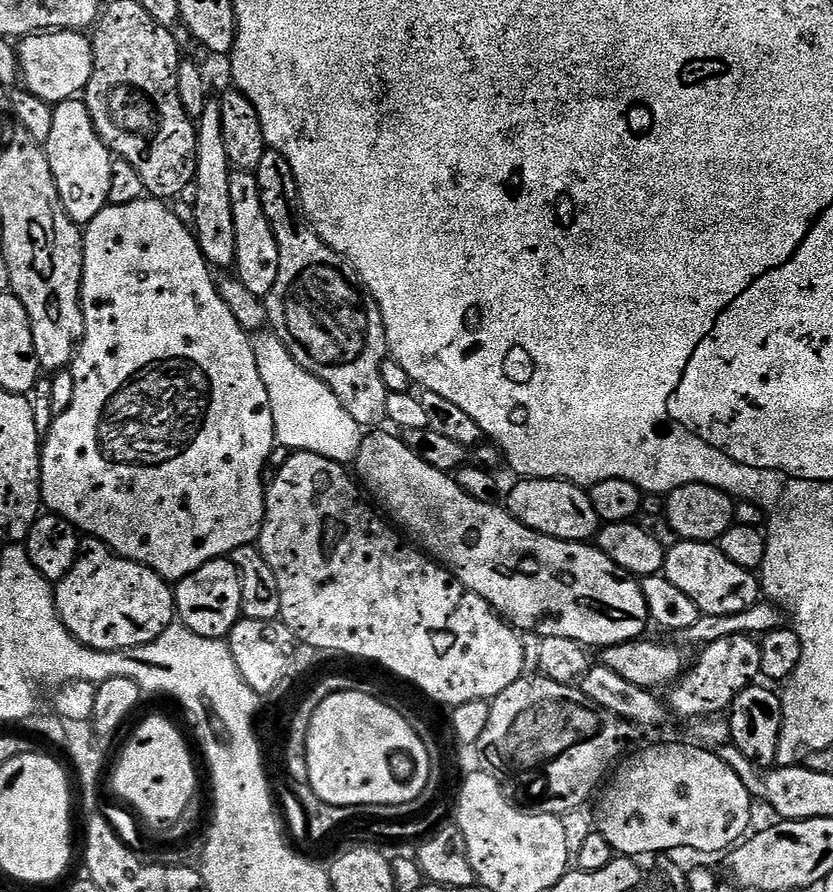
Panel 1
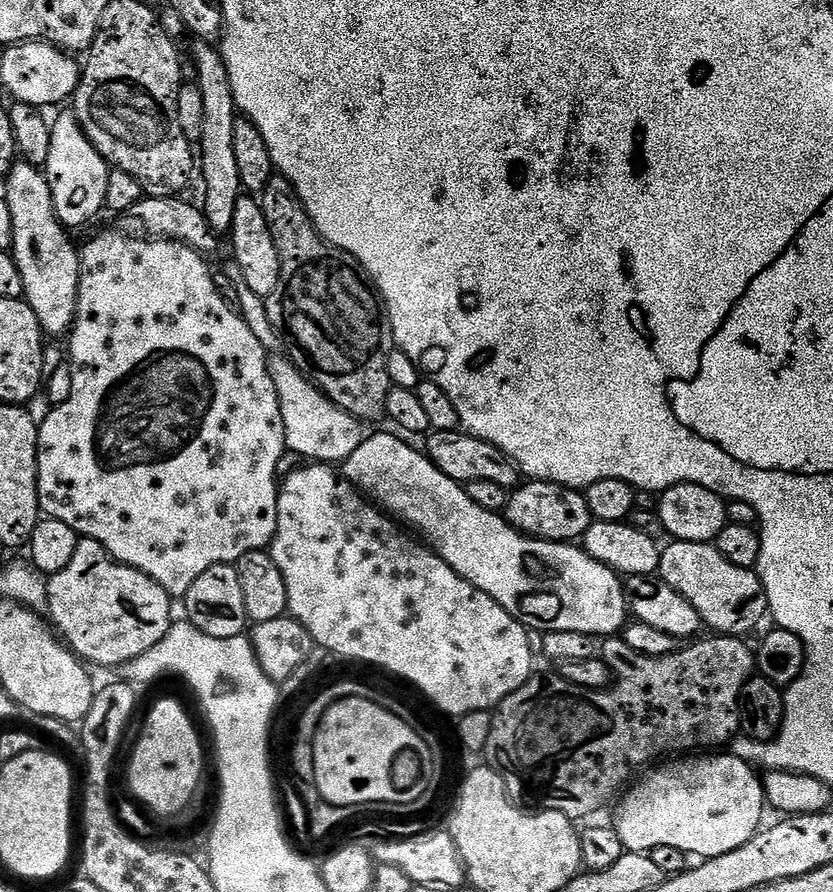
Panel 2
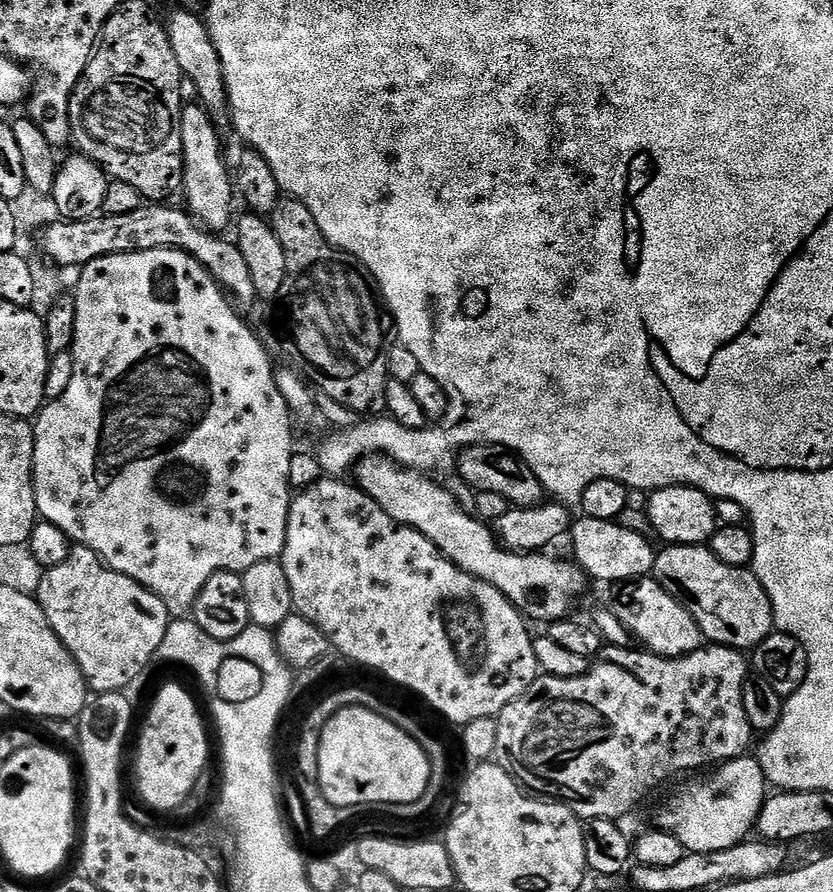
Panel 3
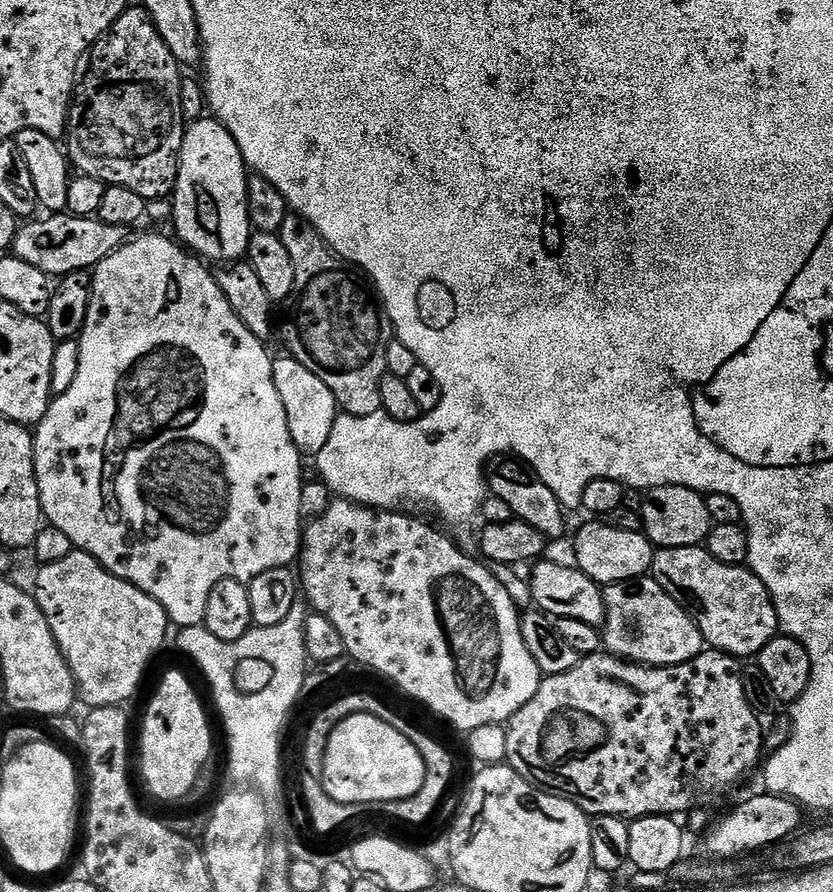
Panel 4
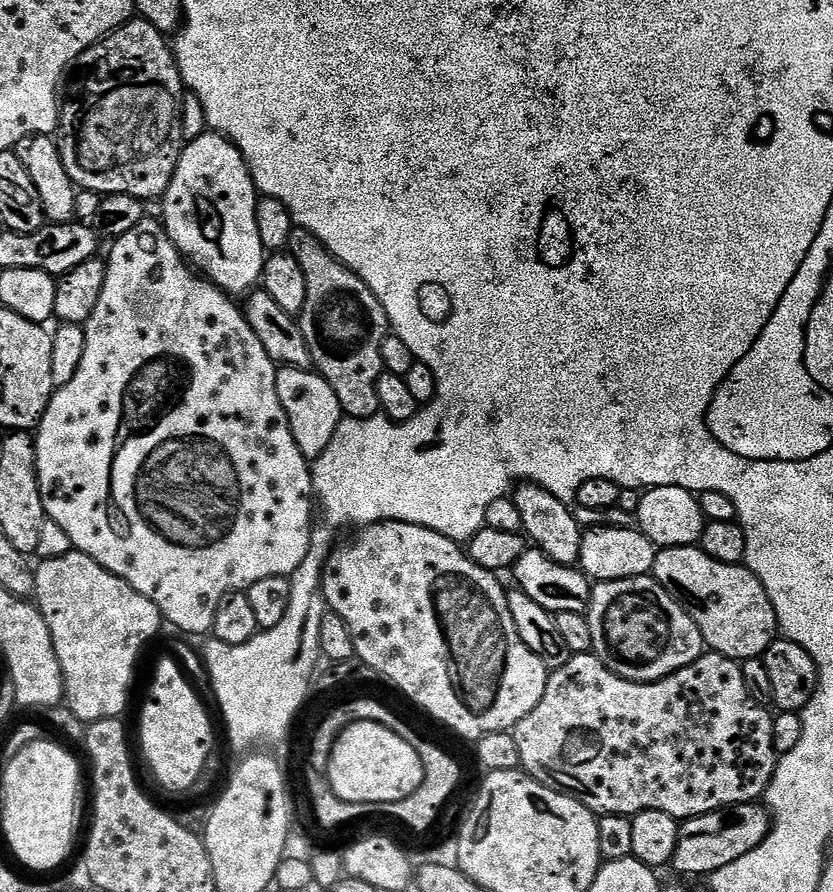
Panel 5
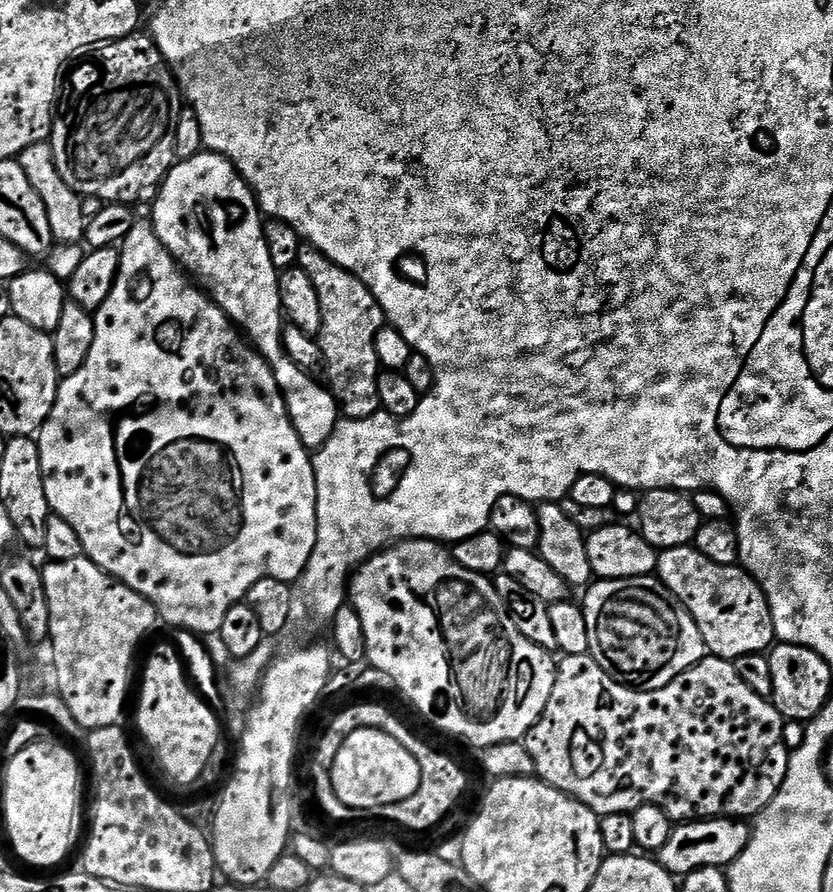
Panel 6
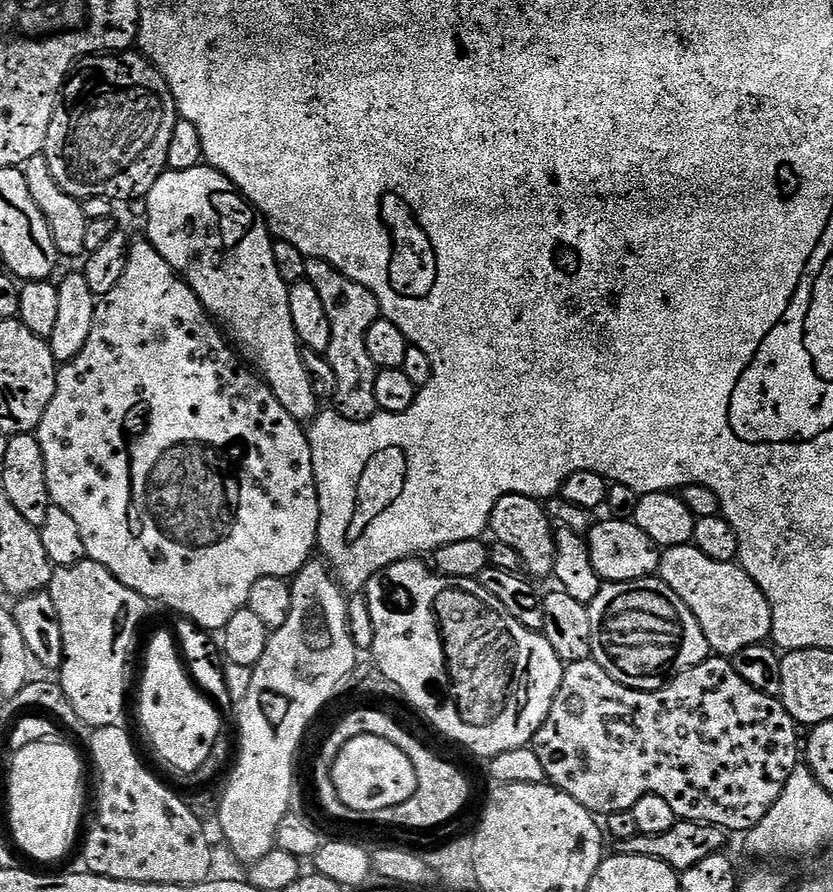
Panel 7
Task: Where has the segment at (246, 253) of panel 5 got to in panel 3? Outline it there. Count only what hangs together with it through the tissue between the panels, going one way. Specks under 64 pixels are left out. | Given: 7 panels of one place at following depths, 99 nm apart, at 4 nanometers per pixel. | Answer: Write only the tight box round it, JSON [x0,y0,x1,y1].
[180,103,234,233]

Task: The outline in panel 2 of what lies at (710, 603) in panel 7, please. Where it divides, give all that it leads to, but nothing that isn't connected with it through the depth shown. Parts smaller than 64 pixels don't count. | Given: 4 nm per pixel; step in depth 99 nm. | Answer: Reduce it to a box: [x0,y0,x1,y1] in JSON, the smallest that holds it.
[658,540,769,637]

